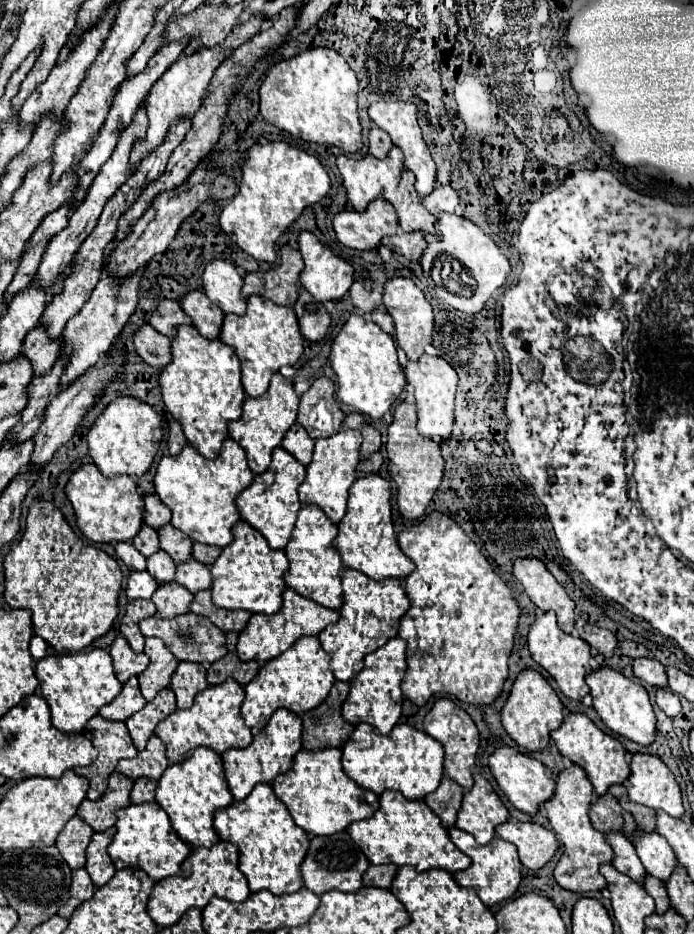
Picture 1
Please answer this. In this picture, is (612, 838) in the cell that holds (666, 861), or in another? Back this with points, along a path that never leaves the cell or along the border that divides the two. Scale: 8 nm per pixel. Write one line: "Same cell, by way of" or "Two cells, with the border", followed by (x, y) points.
Two cells, with the border (624, 832), (625, 836), (634, 844), (634, 849), (642, 865), (646, 868), (647, 874)

